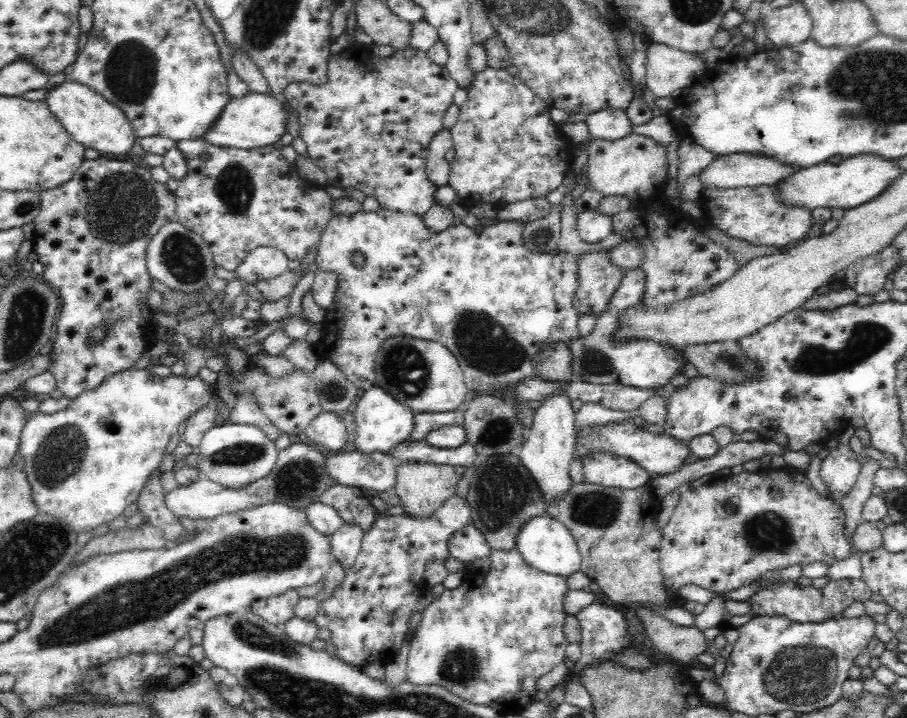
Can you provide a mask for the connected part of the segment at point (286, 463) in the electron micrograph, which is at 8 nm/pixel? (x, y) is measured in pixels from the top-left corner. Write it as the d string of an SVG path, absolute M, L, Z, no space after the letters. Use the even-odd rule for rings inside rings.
M297 439L285 449L279 449L272 470L260 480L254 480L240 488L229 489L201 476L188 486L177 486L166 493L165 501L174 516L188 516L194 520L203 518L207 521L220 514L230 514L237 510L262 506L264 503L284 503L292 509L306 508L319 501L323 494L335 485L325 467L326 459L315 445L304 439Z

